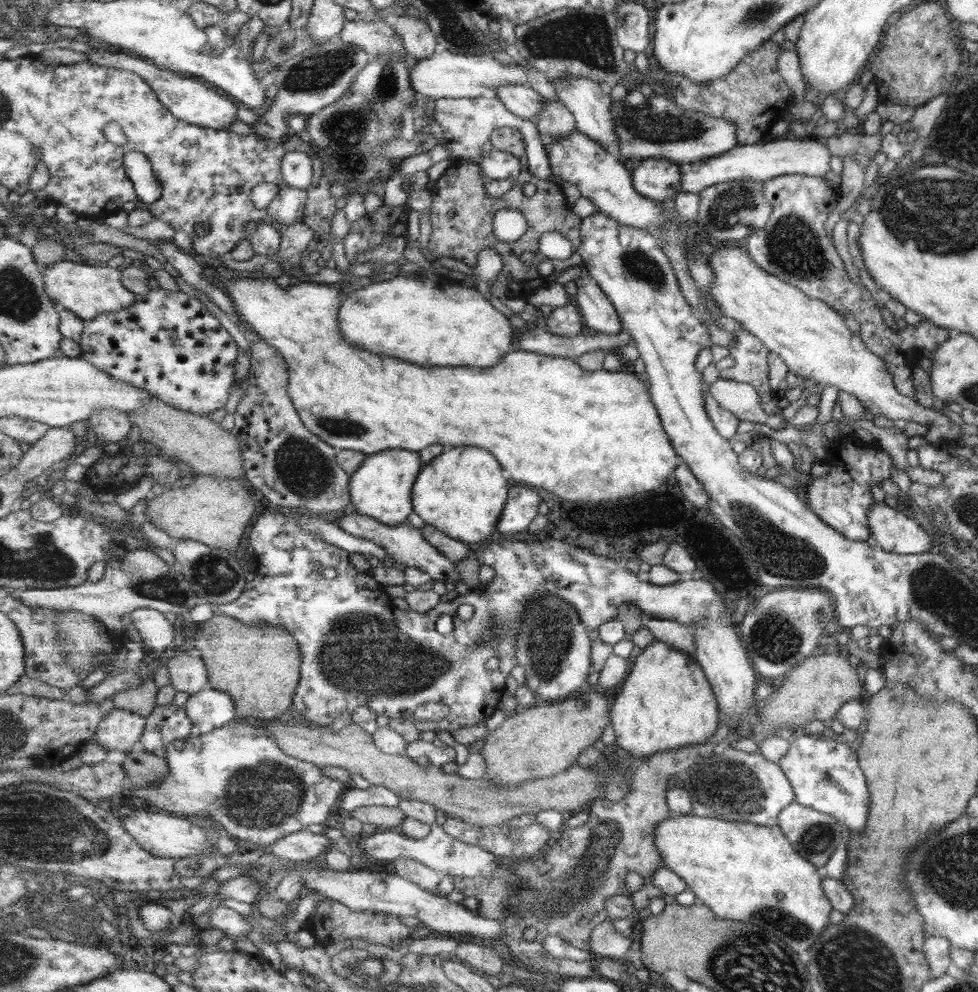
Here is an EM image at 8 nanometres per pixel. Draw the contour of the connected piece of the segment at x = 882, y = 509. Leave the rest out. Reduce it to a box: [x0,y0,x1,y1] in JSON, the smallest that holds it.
[869,504,935,555]

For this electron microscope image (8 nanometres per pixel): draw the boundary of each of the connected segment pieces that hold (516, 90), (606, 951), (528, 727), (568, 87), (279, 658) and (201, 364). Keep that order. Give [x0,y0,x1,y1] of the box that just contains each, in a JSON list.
[[496,85,545,121],[591,922,632,960],[481,687,612,785],[554,77,621,155],[194,613,303,722],[81,289,239,416]]

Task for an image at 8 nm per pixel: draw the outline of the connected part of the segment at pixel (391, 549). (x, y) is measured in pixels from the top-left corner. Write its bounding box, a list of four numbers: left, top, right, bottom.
[332,513,461,585]

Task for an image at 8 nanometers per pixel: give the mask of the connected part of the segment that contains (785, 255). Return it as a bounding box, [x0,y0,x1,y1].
[743,174,947,397]

